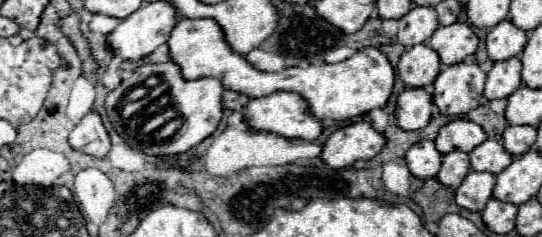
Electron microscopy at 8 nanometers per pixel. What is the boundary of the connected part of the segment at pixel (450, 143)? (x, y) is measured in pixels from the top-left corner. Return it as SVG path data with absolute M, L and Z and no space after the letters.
M454 119L450 123L446 123L440 131L438 137L434 139L436 149L446 155L450 151L464 151L470 153L474 147L478 147L488 135L484 133L484 129L468 119Z

